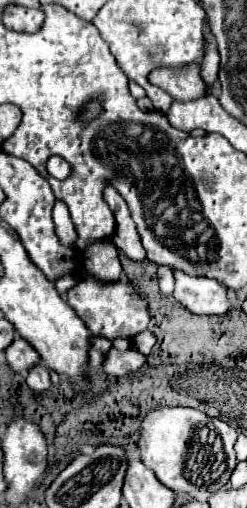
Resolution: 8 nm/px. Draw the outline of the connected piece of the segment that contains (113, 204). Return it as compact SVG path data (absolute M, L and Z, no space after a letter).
M108 183L104 187L104 199L106 199L106 203L110 205L110 209L112 209L114 217L116 217L116 231L114 231L114 237L112 237L114 245L118 249L122 249L134 261L146 259L146 249L140 243L140 235L138 235L136 225L134 225L134 221L130 217L128 205L122 199L122 195L114 189L112 183Z

